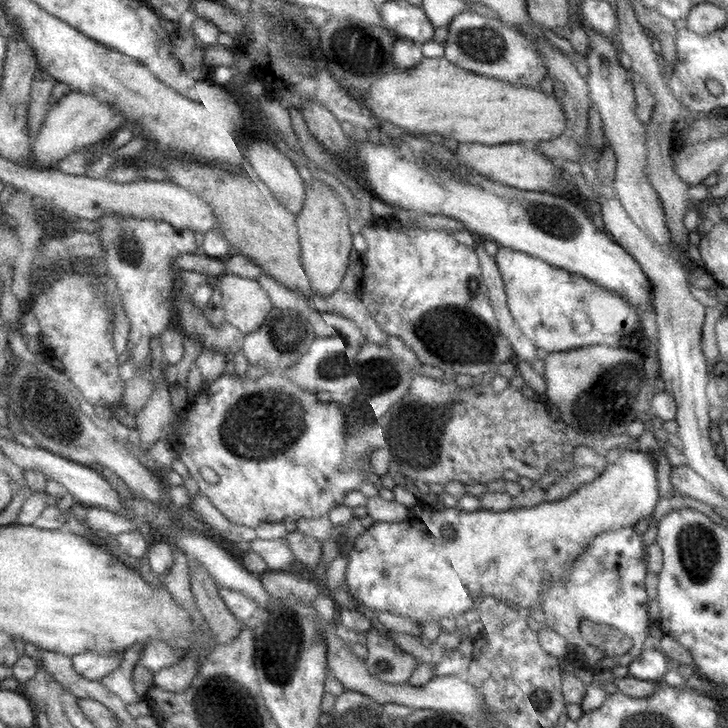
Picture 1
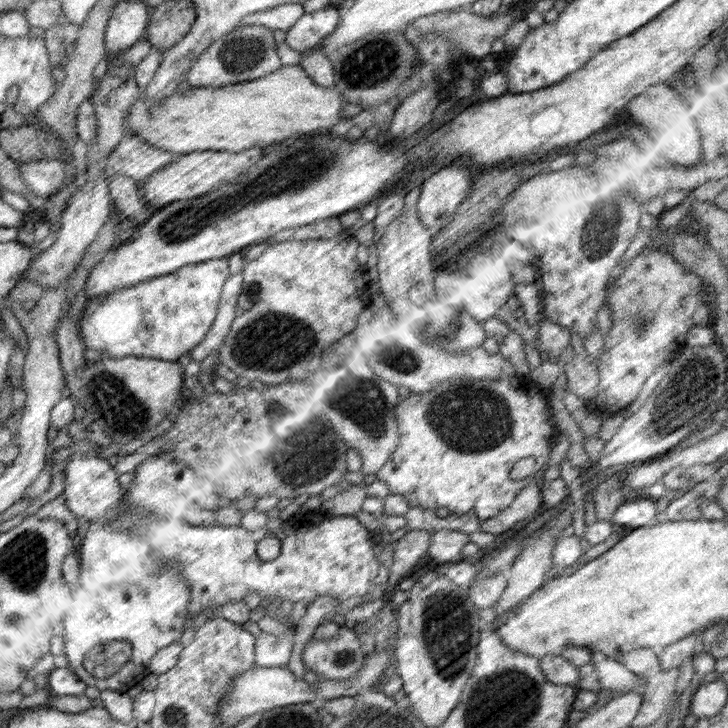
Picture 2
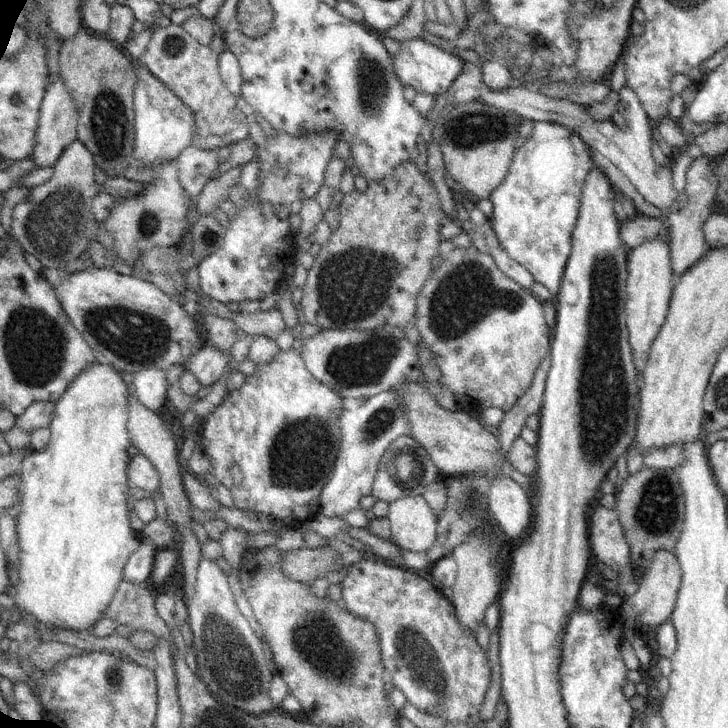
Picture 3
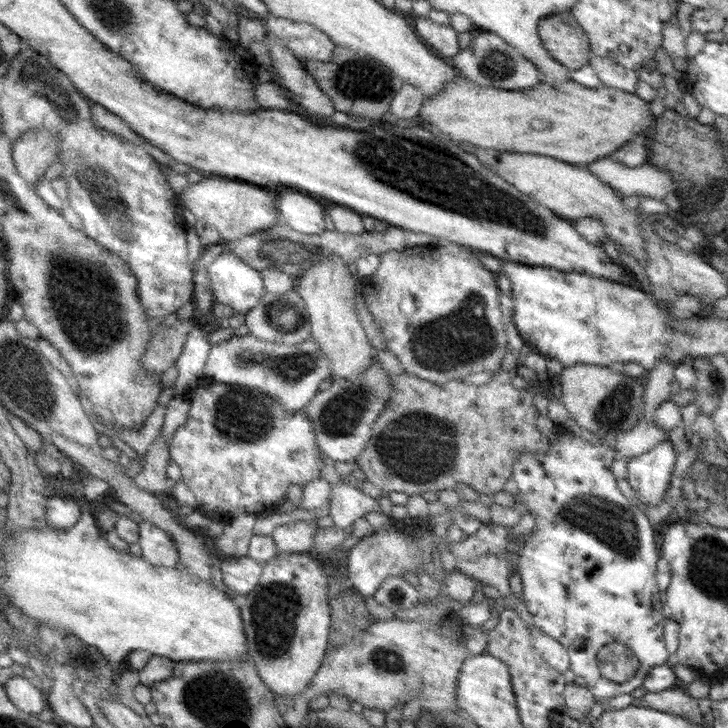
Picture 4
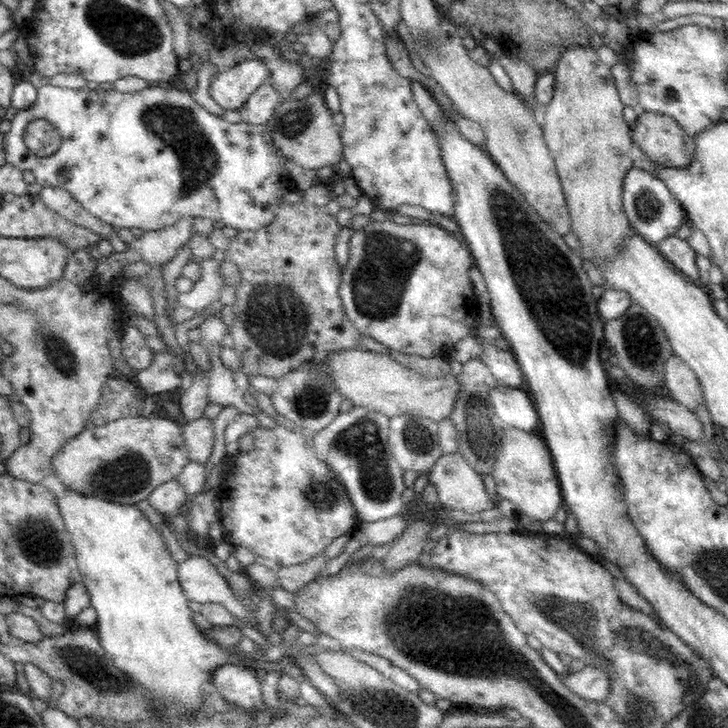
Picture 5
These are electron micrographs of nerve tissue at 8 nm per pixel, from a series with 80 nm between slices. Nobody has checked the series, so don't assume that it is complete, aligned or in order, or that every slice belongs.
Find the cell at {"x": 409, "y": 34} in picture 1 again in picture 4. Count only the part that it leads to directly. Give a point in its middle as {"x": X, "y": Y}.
{"x": 442, "y": 39}

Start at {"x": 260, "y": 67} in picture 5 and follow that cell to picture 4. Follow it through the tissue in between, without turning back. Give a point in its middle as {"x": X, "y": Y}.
{"x": 649, "y": 475}

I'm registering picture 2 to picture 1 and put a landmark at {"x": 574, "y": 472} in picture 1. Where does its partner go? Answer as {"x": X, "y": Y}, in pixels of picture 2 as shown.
{"x": 152, "y": 480}

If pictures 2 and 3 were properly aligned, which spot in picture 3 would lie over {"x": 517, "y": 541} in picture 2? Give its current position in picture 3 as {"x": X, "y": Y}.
{"x": 175, "y": 435}

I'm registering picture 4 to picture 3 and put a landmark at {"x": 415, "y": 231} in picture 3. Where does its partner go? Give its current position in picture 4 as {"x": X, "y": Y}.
{"x": 496, "y": 416}

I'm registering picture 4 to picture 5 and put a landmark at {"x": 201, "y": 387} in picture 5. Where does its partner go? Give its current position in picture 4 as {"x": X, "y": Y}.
{"x": 355, "y": 527}

